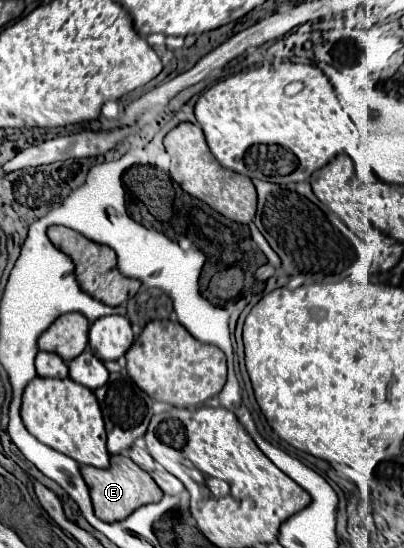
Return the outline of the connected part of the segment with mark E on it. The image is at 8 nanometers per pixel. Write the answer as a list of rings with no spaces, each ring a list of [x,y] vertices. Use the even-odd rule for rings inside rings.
[[[111,456],[111,466],[107,470],[101,468],[91,468],[91,466],[81,466],[81,474],[89,486],[91,492],[91,500],[93,500],[93,508],[95,508],[95,516],[101,518],[103,522],[117,522],[127,518],[133,510],[137,510],[143,504],[151,504],[151,502],[159,502],[163,492],[159,492],[155,480],[143,472],[141,468],[135,468],[135,464],[131,464],[129,456]]]

